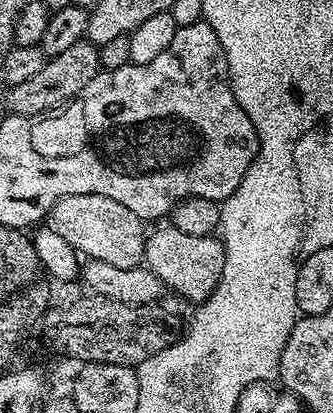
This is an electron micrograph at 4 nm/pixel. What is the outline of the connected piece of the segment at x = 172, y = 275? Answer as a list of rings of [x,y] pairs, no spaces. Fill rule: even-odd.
[[[163,224],[146,235],[144,265],[160,278],[164,287],[195,302],[204,303],[218,286],[226,265],[224,241],[216,235],[188,236],[172,224]]]

